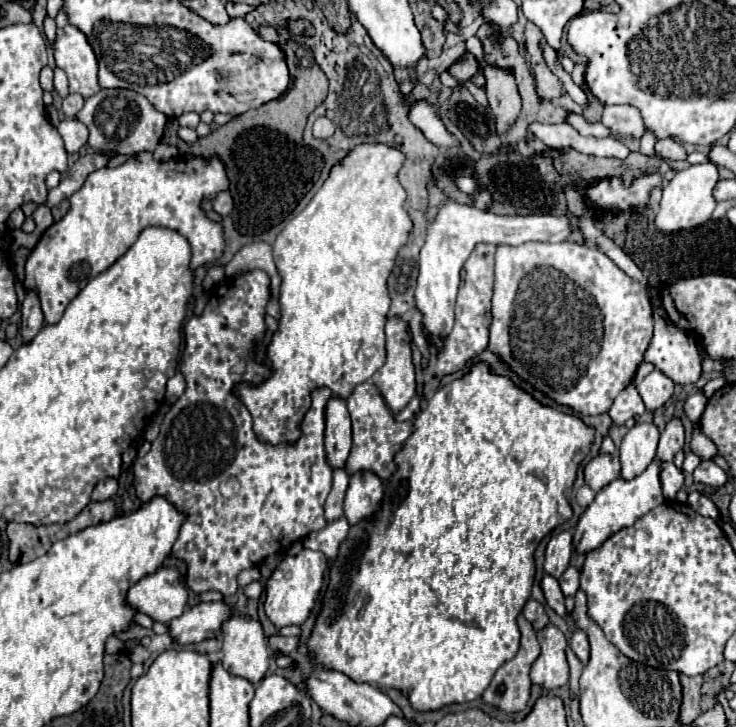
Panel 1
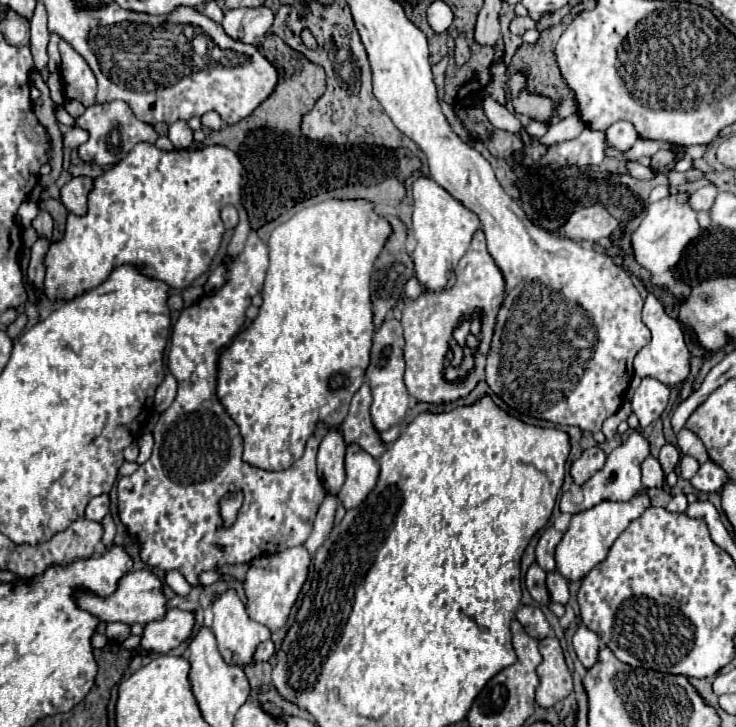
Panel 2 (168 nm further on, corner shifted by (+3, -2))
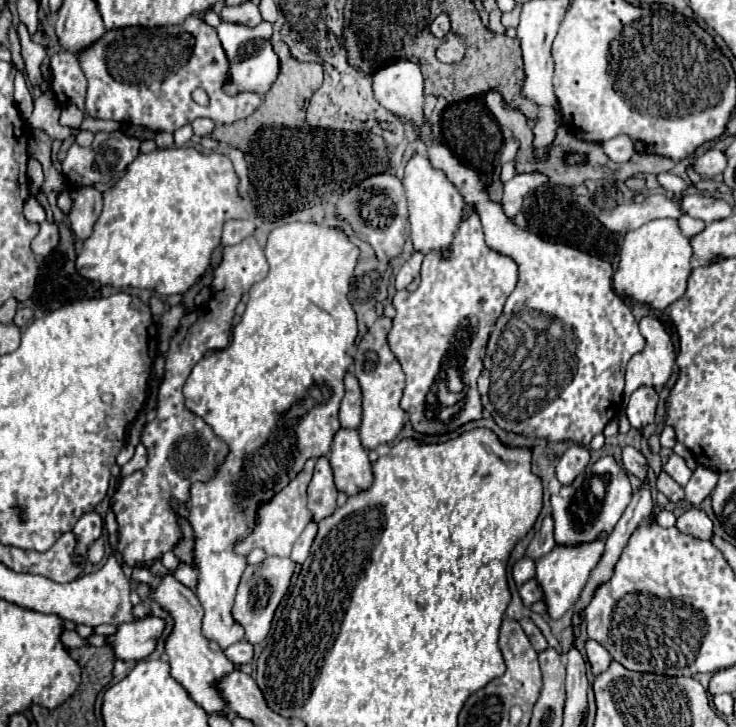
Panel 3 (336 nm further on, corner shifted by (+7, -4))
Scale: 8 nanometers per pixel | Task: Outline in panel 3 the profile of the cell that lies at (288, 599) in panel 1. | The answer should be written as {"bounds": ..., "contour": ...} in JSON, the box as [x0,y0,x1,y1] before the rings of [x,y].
{"bounds":[233,556,295,644],"contour":[[[267,556],[261,564],[245,568],[241,584],[237,588],[233,618],[245,628],[247,640],[251,644],[263,642],[265,636],[269,634],[275,610],[277,610],[277,606],[281,604],[281,600],[285,598],[285,594],[289,590],[293,570],[295,570],[295,562],[291,558],[279,558],[279,556]]]}

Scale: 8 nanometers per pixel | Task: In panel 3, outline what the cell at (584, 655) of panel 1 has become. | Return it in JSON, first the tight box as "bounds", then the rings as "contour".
{"bounds":[585,640,611,676],"contour":[[[587,640],[587,642],[585,642],[585,652],[587,652],[587,660],[589,660],[591,670],[593,670],[595,676],[607,670],[607,666],[609,666],[609,662],[611,662],[611,654],[609,654],[599,642]]]}

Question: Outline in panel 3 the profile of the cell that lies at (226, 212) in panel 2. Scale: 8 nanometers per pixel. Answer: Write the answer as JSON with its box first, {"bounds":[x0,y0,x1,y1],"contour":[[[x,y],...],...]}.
{"bounds":[221,220,255,246],"contour":[[[227,220],[223,226],[223,238],[221,244],[229,246],[229,244],[239,244],[243,238],[251,236],[255,230],[255,224],[249,220]]]}

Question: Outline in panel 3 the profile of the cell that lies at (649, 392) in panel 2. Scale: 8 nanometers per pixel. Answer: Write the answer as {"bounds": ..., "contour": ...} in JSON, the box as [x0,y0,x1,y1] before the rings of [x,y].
{"bounds":[627,386,659,428],"contour":[[[641,386],[637,388],[627,404],[627,418],[631,422],[633,428],[643,428],[647,424],[651,424],[655,420],[655,412],[657,412],[657,404],[659,404],[659,394],[649,388],[649,386]]]}

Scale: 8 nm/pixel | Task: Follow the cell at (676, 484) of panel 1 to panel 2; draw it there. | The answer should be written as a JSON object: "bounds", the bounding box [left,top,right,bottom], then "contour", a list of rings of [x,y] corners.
{"bounds":[641,456,665,488],"contour":[[[647,456],[641,464],[641,474],[643,474],[643,486],[647,488],[661,488],[661,484],[665,482],[663,470],[659,466],[659,460],[653,456]]]}

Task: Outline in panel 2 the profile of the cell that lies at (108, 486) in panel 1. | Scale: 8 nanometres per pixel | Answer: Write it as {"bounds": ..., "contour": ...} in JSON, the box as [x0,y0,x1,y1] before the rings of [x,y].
{"bounds":[85,494,109,522],"contour":[[[101,494],[101,496],[91,498],[91,502],[87,504],[87,510],[85,510],[85,518],[93,520],[93,522],[101,522],[107,514],[109,514],[109,496]]]}

